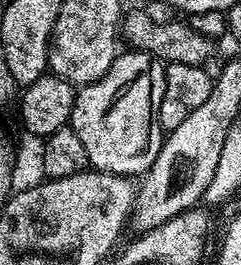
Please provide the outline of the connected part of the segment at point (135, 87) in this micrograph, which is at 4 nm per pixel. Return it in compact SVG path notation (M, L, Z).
M126 50L123 56L122 53L115 55L104 78L91 84L83 84L77 89L68 126L84 145L84 154L88 154L91 169L127 178L138 178L147 172L155 162L164 139L163 130L158 124L158 111L164 98L165 81L166 70L163 61L149 56L146 52Z

